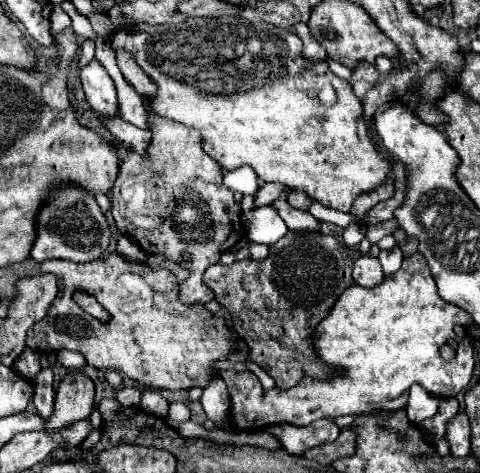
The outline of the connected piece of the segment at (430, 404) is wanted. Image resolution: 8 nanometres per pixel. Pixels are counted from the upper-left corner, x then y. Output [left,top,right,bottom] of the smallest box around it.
[406,386,438,424]

